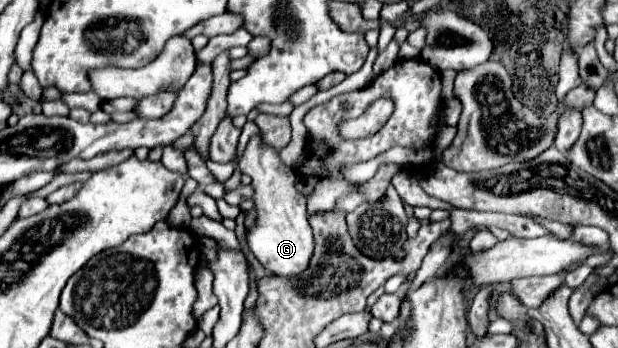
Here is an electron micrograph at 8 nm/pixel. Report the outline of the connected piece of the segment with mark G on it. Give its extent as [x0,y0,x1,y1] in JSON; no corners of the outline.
[238,133,314,277]

